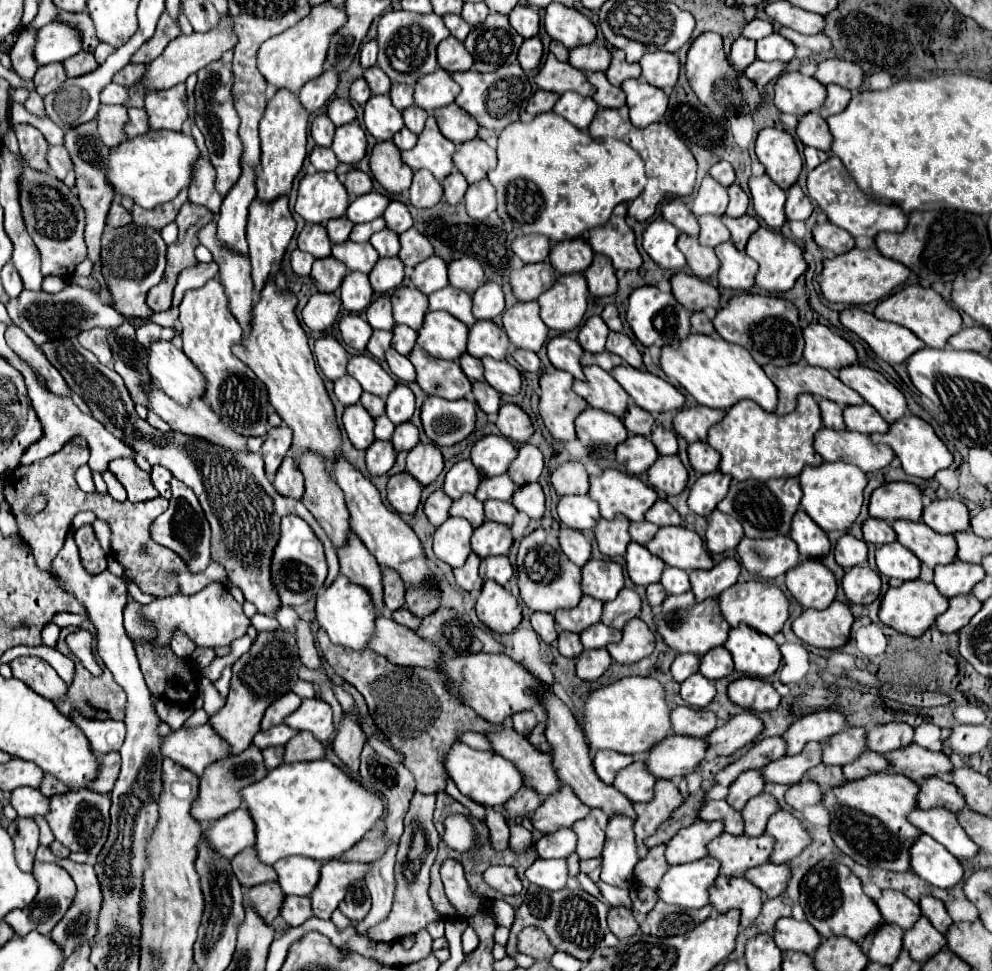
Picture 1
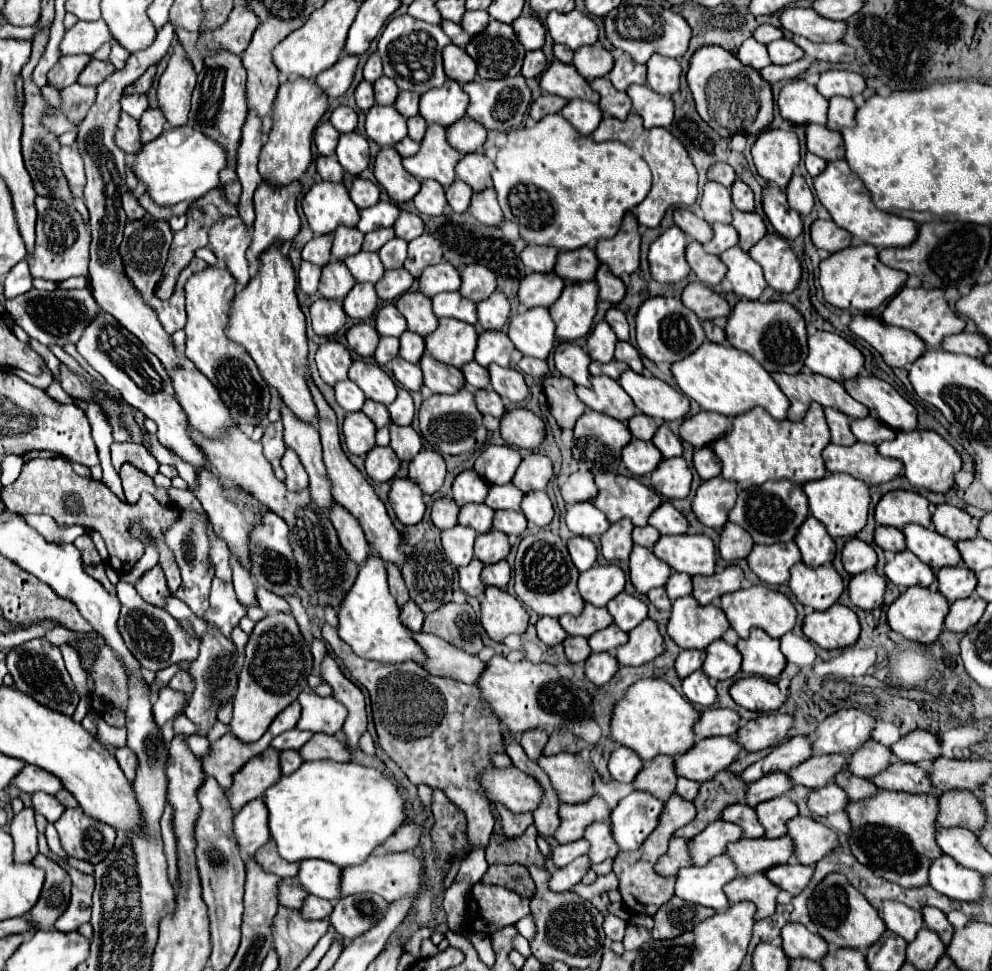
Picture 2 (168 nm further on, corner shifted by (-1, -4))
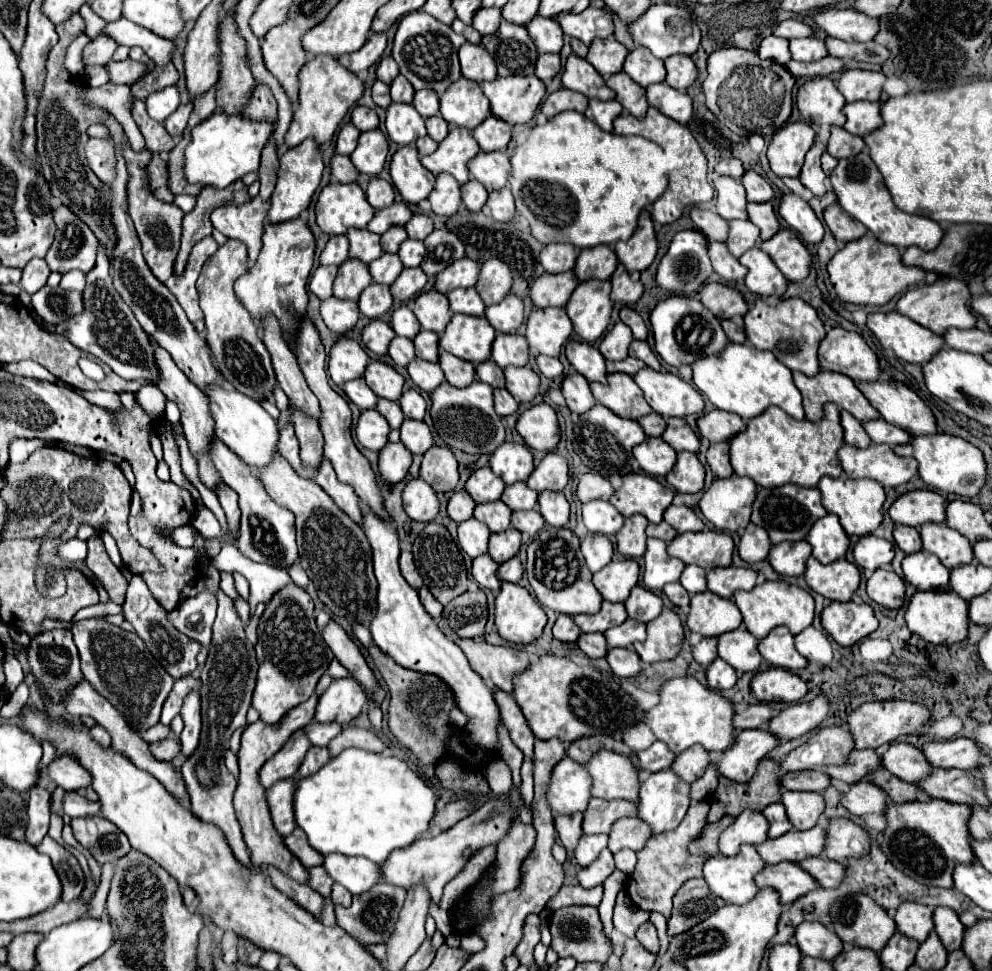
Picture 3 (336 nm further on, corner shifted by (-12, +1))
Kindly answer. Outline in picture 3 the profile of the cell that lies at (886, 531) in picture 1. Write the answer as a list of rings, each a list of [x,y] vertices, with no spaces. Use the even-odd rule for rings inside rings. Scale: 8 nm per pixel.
[[[896,526],[894,530],[894,540],[898,544],[900,550],[904,550],[906,554],[914,554],[922,550],[922,540],[916,528],[912,526]]]

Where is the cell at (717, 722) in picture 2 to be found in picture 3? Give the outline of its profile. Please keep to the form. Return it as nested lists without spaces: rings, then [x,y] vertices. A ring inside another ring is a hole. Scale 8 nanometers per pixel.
[[[756,704],[756,706],[744,706],[736,710],[734,724],[738,730],[746,728],[766,728],[768,720],[772,718],[772,708],[768,704]]]

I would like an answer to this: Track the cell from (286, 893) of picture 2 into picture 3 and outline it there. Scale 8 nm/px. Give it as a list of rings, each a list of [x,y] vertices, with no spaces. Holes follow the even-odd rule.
[[[314,866],[314,868],[310,868],[310,882],[308,882],[308,884],[310,884],[318,894],[330,896],[334,880],[328,876],[328,872],[326,872],[324,866]]]

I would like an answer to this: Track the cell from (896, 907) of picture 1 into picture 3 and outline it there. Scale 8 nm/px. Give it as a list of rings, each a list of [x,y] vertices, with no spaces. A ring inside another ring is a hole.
[[[904,902],[898,912],[896,912],[896,926],[898,930],[908,936],[914,938],[918,942],[924,942],[930,934],[930,930],[934,928],[932,922],[932,910],[928,906],[916,904],[916,902]]]

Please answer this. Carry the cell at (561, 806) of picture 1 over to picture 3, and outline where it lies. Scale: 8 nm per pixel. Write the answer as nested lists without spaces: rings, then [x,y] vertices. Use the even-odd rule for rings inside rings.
[[[592,798],[584,812],[584,834],[610,832],[614,820],[622,816],[636,816],[636,804],[628,800],[600,800]]]

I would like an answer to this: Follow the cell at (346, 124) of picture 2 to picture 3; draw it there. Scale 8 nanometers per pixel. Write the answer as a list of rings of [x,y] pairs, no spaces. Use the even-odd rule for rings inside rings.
[[[356,106],[352,110],[352,124],[364,132],[364,130],[376,130],[378,128],[378,114],[372,108],[366,106]]]

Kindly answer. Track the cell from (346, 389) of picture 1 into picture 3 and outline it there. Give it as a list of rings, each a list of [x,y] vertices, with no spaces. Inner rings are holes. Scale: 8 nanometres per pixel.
[[[364,378],[346,382],[346,384],[344,384],[344,392],[346,392],[346,396],[348,396],[360,410],[376,408],[378,396],[368,388],[368,384],[364,382]]]

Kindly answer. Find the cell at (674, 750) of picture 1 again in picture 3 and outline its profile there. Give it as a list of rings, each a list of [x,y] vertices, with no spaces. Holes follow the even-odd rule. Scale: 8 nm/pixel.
[[[744,730],[726,752],[716,756],[718,772],[734,782],[748,782],[756,774],[756,764],[780,744],[782,740],[768,730]]]

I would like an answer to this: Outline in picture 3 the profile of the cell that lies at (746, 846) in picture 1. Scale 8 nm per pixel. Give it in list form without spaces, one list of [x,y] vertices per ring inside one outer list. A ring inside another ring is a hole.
[[[816,824],[810,830],[790,830],[780,838],[766,840],[758,848],[758,854],[766,864],[778,864],[782,860],[800,862],[810,856],[820,856],[826,846],[826,828]]]

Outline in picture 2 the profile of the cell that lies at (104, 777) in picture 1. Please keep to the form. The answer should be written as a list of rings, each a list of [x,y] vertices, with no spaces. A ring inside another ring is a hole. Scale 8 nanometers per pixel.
[[[129,747],[117,749],[117,751],[115,751],[115,757],[117,757],[119,767],[121,767],[121,771],[125,773],[125,777],[127,777],[129,781],[133,781],[133,777],[135,777],[135,767],[137,767],[137,757],[129,751]]]

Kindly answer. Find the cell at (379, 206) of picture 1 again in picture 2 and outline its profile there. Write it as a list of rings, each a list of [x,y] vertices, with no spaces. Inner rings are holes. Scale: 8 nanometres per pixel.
[[[379,201],[377,205],[363,209],[359,215],[361,219],[357,223],[357,229],[361,233],[369,233],[381,227],[391,227],[399,217],[399,207],[391,201]]]

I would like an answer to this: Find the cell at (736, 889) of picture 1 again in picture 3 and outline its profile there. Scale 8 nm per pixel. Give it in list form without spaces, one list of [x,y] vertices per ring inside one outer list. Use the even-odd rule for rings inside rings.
[[[788,862],[766,866],[756,876],[756,884],[758,888],[770,886],[778,890],[782,904],[792,904],[800,896],[818,888],[818,884],[812,880],[812,876],[808,876],[808,872],[802,872],[798,864],[788,864]]]

